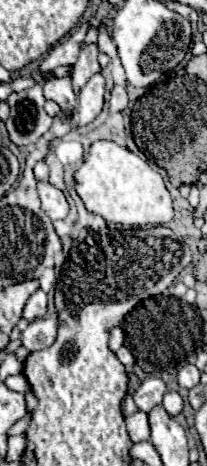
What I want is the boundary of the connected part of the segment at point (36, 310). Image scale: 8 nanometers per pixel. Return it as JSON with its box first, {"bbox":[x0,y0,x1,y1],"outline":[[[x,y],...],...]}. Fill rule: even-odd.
{"bbox":[24,290,46,322],"outline":[[[36,290],[24,306],[24,318],[28,322],[32,322],[32,320],[44,318],[44,316],[46,316],[46,294],[42,290]]]}

